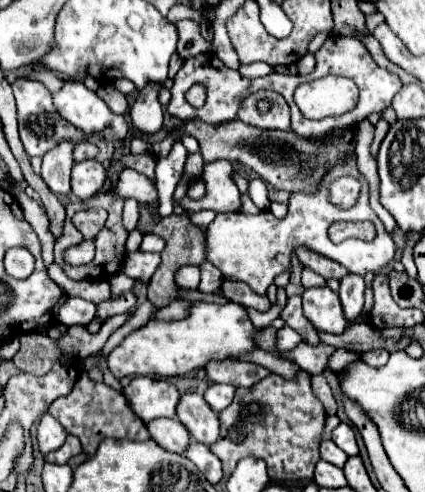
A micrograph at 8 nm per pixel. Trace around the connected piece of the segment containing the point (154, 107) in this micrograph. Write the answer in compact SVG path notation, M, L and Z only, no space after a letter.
M168 78L166 83L144 87L144 91L138 93L134 105L130 107L130 121L140 133L154 135L162 129L164 111L162 111L162 105L158 101L158 93L161 89L170 89L172 86L173 79Z

